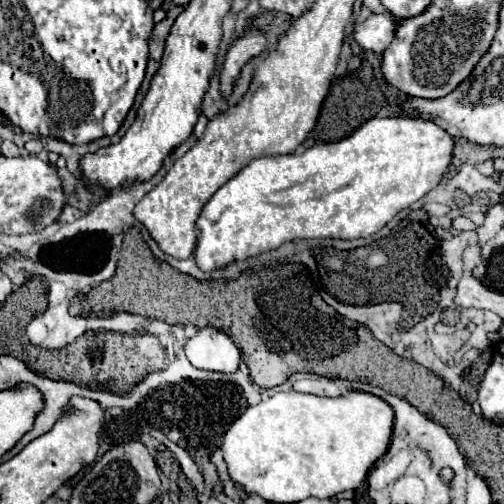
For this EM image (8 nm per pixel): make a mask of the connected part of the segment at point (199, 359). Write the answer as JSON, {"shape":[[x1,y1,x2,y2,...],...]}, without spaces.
{"shape":[[202,327,186,341,186,357,198,369,234,373,240,363,240,349,216,327]]}

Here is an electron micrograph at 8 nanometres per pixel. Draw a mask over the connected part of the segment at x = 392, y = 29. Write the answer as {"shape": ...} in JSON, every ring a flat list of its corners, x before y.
{"shape":[[392,13,370,15,364,23,354,25,354,41,374,53,384,53,384,49,394,39,398,29,398,19]]}

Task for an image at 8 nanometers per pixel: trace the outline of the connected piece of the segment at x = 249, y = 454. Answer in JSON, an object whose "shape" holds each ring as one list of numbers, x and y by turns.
{"shape":[[257,391,257,400,261,401,255,405,248,404,244,413,230,425,230,429,224,435,224,443,222,443,222,451,224,451,224,459,226,459,226,465,228,465,230,479,238,487,242,487,244,491,258,493,266,501,272,501,272,503,296,503,296,501,302,501,306,497,318,497,318,499,328,499,330,497,332,499,332,497,336,497,342,491,356,489,356,487,360,487,364,483,364,479,368,477,368,471,376,463,376,459,382,457,386,453,386,449,388,449,388,443,390,443,390,437,392,437,394,413,392,413,392,407,386,401,382,401,380,397,376,397,372,393,348,391,346,395,340,395,340,397,320,397,320,395,288,391,288,393,276,393,276,395,268,397,268,399,267,397,268,395,264,395,262,391]]}

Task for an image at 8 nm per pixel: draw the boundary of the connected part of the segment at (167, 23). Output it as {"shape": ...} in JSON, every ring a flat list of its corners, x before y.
{"shape":[[174,7,166,13,166,19,162,23,158,23,152,31,152,37,150,37,150,57,160,61,162,59,162,53,164,53,164,43,166,43,166,37,176,21,176,17,184,11,184,7]]}

